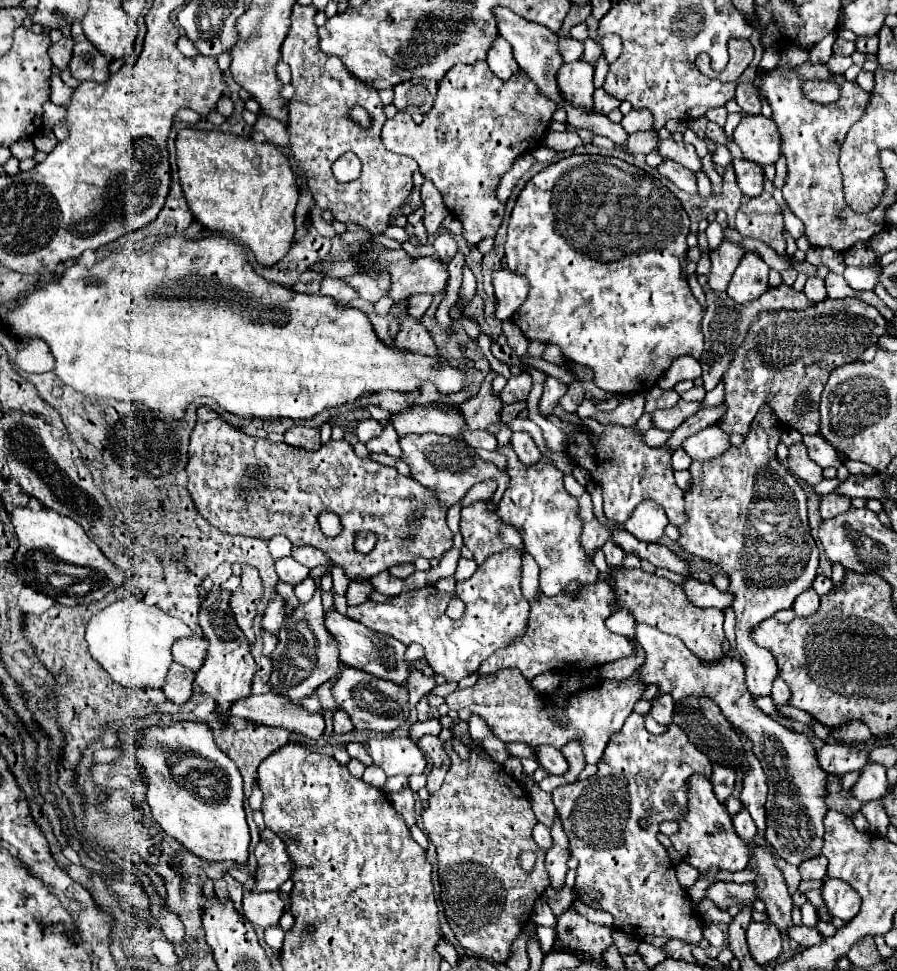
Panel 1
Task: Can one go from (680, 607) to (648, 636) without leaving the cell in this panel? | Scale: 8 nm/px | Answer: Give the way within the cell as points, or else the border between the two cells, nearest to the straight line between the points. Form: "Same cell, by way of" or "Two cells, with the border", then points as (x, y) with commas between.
Two cells, with the border (637, 623), (648, 624), (653, 626), (653, 628), (658, 628), (665, 634), (676, 636), (691, 651)

